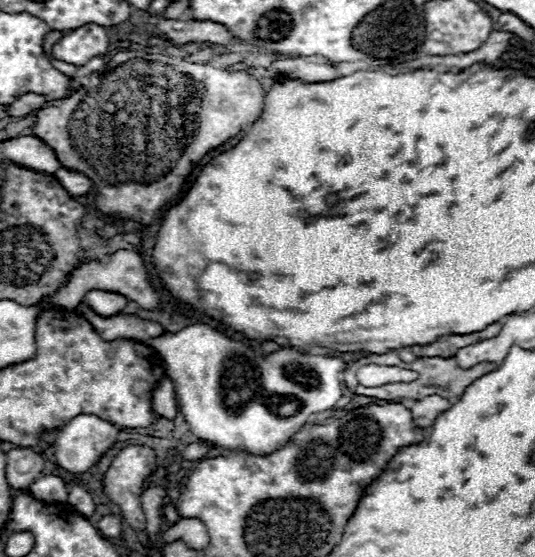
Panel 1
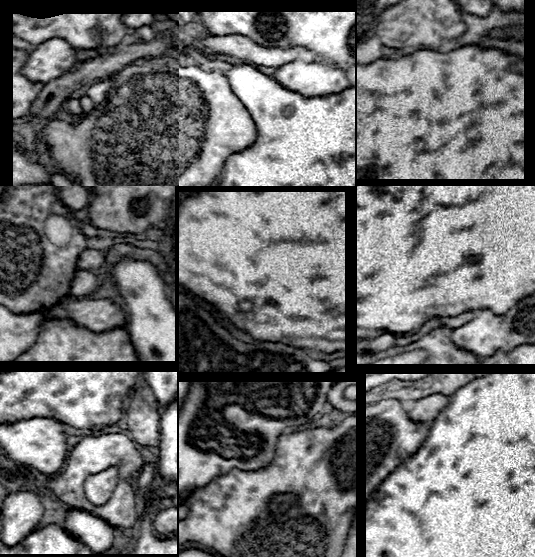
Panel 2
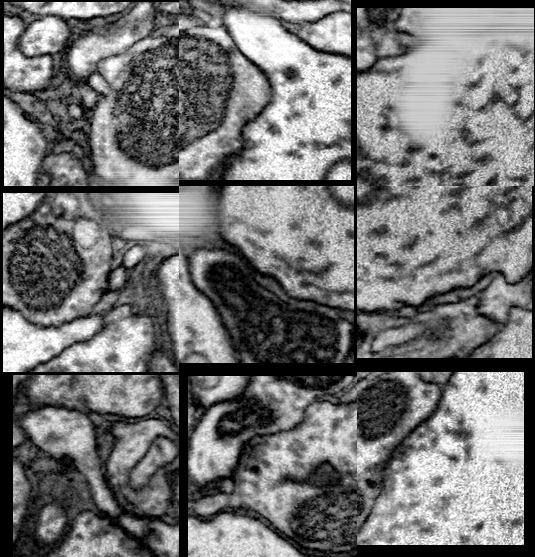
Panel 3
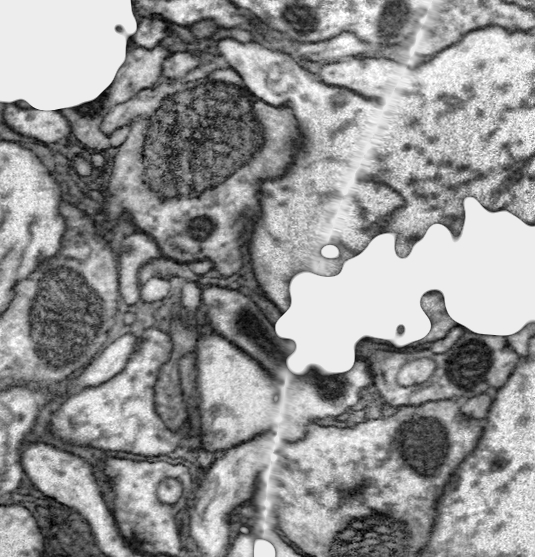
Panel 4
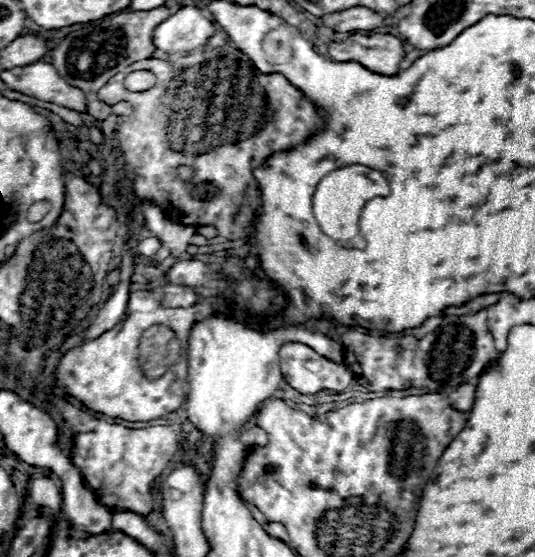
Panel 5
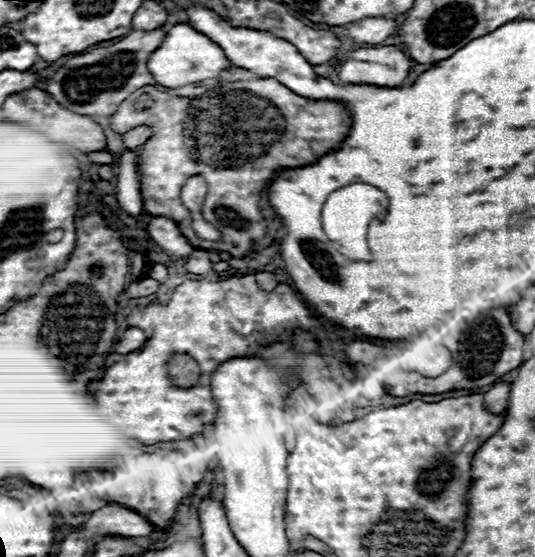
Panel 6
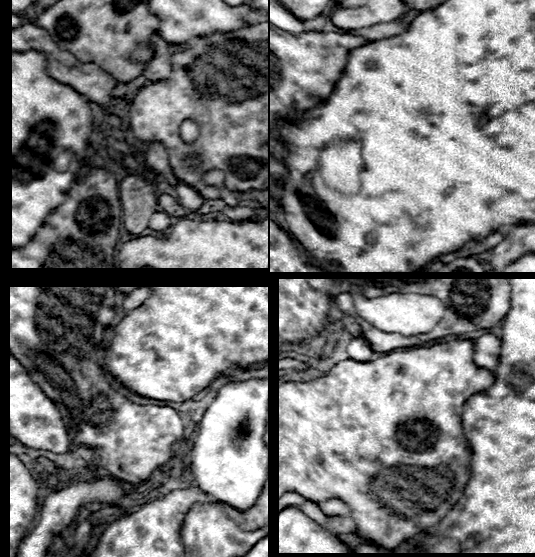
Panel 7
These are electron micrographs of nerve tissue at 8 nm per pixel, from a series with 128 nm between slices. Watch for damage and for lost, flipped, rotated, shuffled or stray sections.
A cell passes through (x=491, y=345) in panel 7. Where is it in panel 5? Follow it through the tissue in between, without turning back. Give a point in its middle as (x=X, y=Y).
(x=462, y=399)

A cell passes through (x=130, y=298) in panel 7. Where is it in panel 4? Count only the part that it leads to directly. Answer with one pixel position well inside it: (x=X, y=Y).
(x=113, y=361)

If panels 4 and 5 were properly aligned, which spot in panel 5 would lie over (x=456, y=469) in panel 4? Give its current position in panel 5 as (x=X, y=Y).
(x=429, y=462)

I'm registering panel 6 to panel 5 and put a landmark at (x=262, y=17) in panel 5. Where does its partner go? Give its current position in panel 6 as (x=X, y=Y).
(x=261, y=38)

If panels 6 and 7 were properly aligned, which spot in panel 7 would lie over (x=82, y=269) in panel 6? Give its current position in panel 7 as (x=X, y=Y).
(x=77, y=208)

